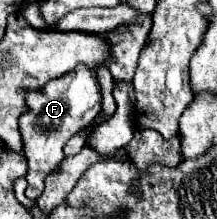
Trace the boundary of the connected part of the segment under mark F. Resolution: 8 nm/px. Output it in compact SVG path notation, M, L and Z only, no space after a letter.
M78 64L74 72L68 72L62 78L50 80L42 90L28 92L28 112L20 116L20 134L24 142L24 156L28 160L28 172L26 172L26 196L30 200L36 200L44 190L44 178L50 170L54 170L60 160L64 158L64 144L84 130L96 114L102 110L100 106L100 84L96 78L94 68L86 68L84 64Z

